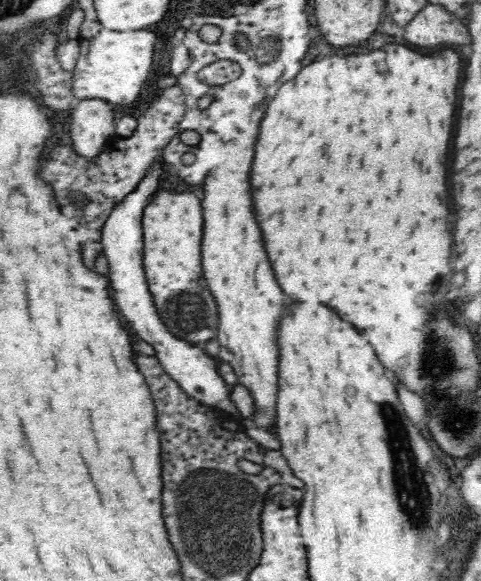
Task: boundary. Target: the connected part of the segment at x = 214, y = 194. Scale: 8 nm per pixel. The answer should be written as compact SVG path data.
M264 97L260 105L252 109L250 125L244 125L244 129L239 128L234 139L224 143L226 161L204 177L201 268L219 307L219 330L216 337L220 342L218 356L235 369L240 384L249 385L259 403L261 412L253 419L255 423L274 431L269 427L268 419L275 413L275 396L278 391L276 325L278 311L288 297L276 281L270 257L264 247L264 235L254 213L254 191L250 181L260 123L266 115L266 107L268 97Z

